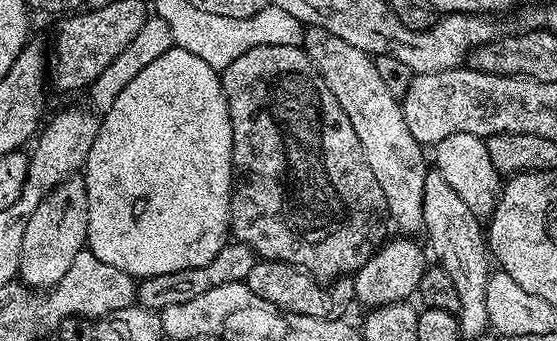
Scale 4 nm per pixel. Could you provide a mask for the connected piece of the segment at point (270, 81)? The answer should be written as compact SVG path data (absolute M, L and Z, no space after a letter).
M256 45L248 49L248 53L240 53L240 57L232 61L232 65L228 65L220 72L220 78L222 92L228 105L228 117L232 125L234 183L230 186L230 229L233 238L251 247L258 259L271 259L293 267L300 267L310 272L319 281L333 281L343 278L347 273L359 271L383 242L382 223L378 219L387 218L386 202L380 184L376 181L376 173L372 173L364 157L360 137L356 137L356 129L352 129L352 121L348 121L348 113L340 109L340 101L332 97L332 89L328 89L316 65L312 65L312 61L306 56L301 46Z

